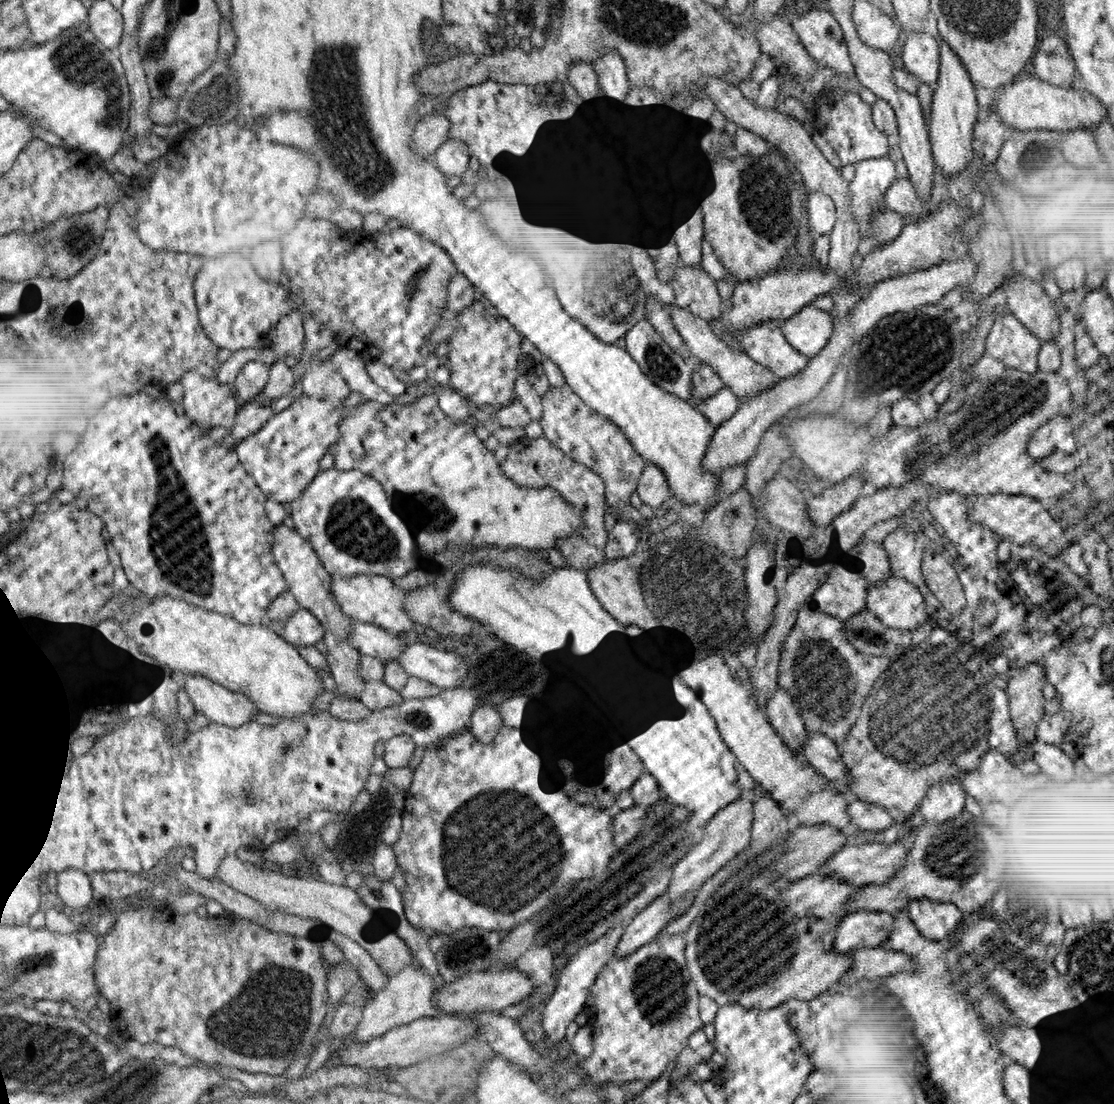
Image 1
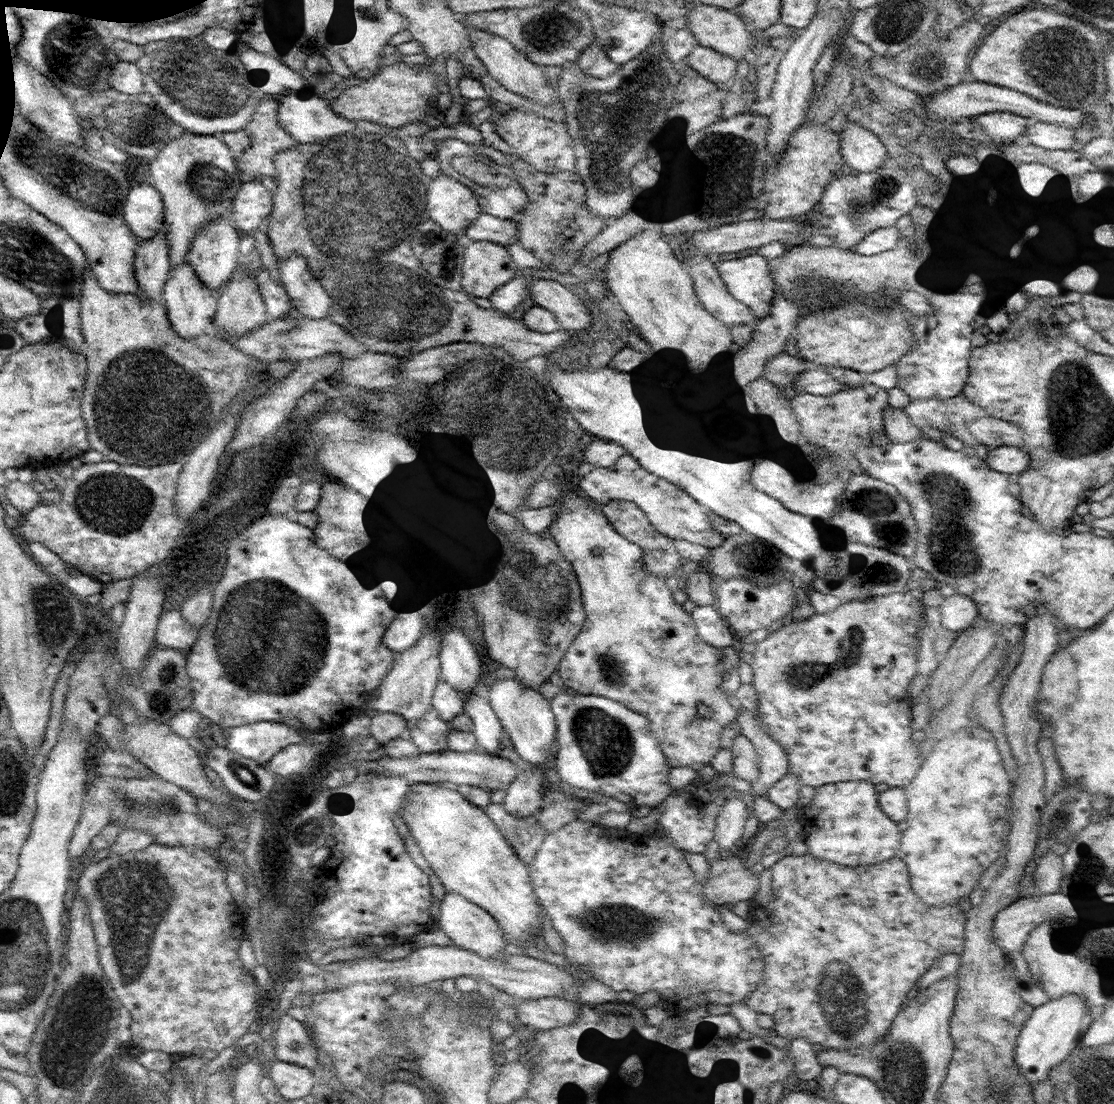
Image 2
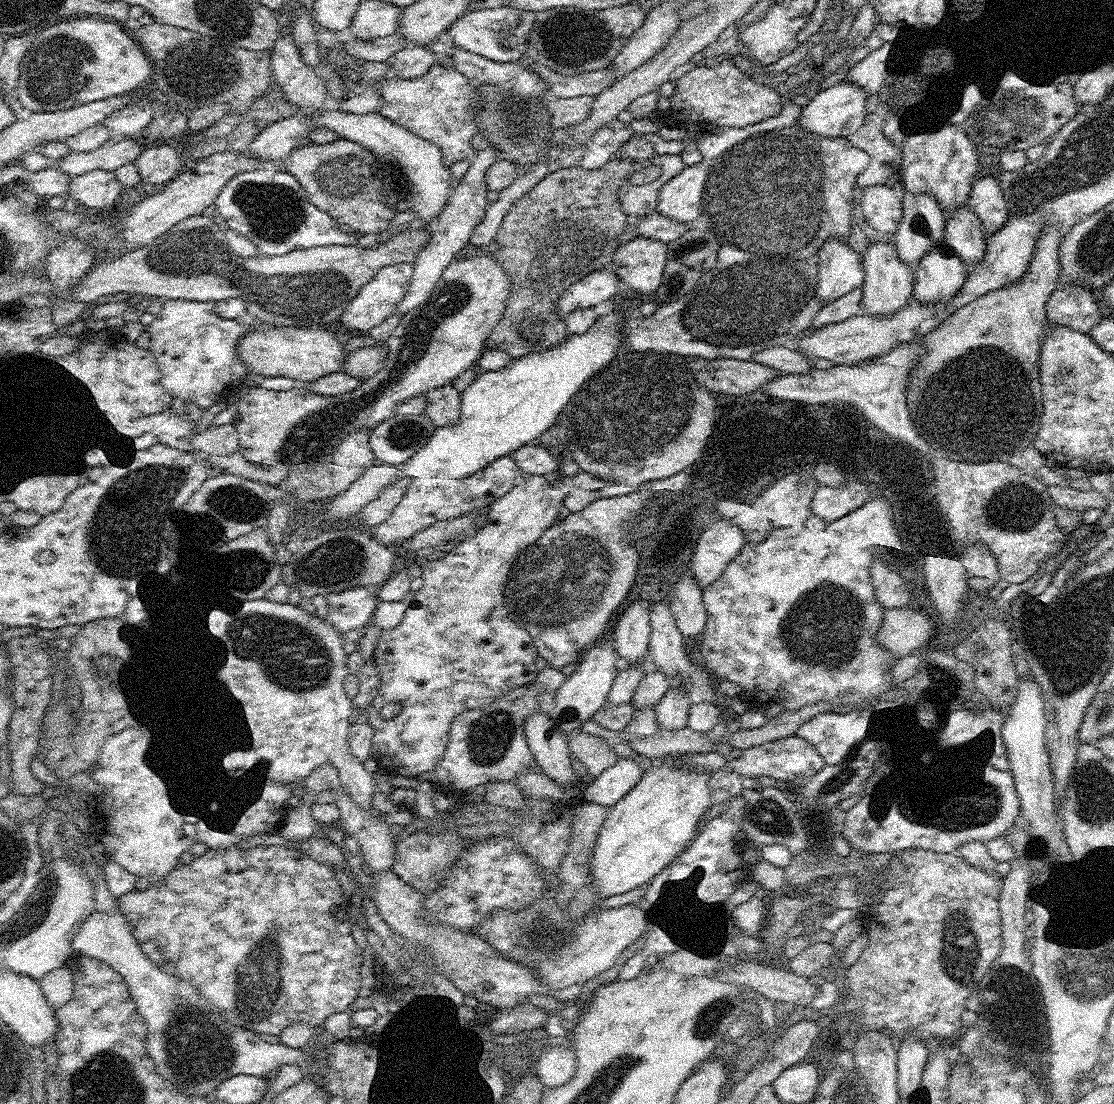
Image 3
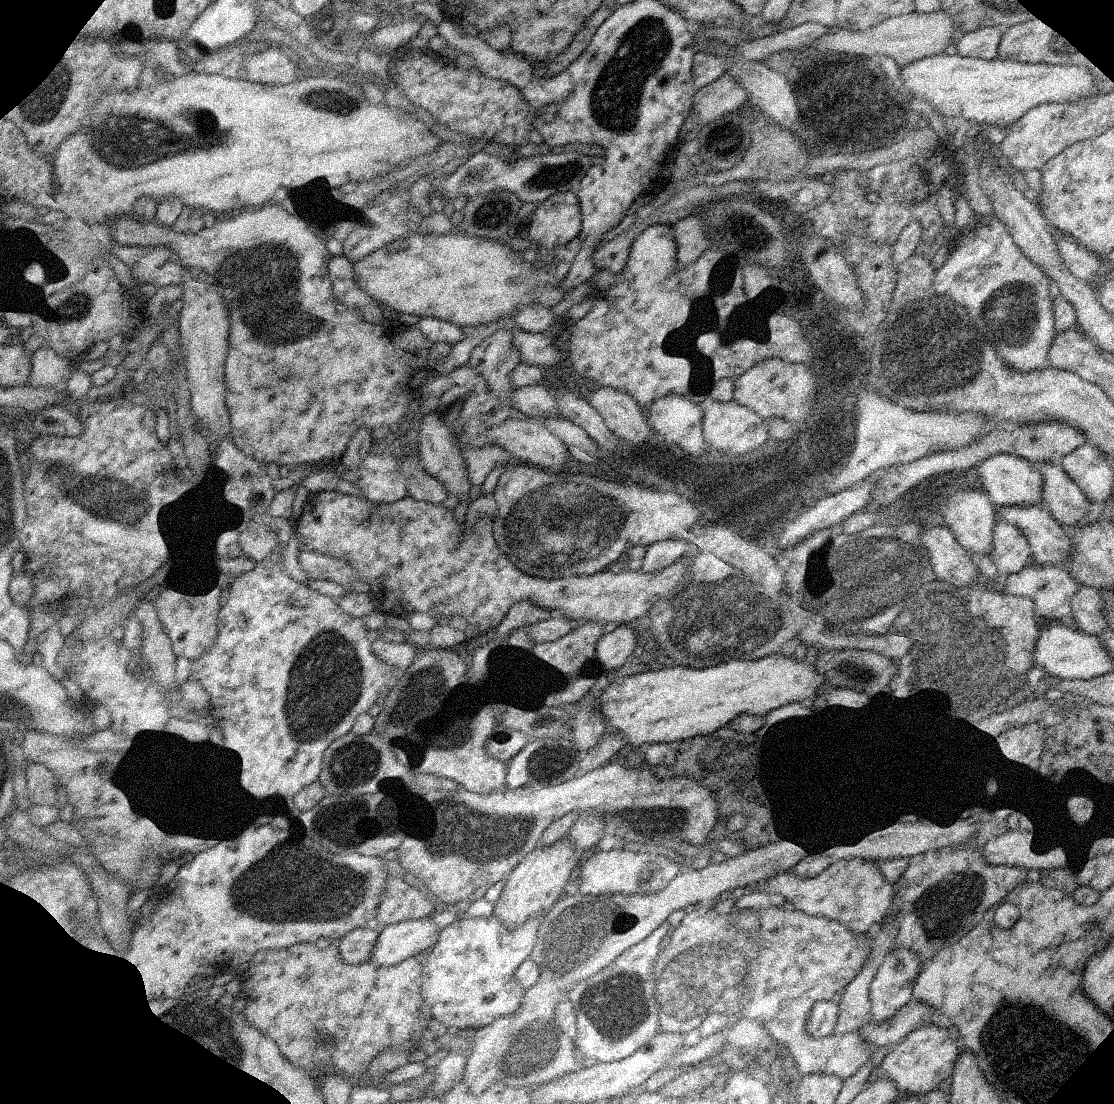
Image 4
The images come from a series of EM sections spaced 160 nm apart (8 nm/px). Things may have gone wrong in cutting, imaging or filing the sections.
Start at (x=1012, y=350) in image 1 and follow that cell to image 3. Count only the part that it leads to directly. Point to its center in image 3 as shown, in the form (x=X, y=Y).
(x=412, y=62)

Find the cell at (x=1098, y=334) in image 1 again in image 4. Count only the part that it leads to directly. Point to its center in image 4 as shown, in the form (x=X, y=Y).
(x=924, y=1058)

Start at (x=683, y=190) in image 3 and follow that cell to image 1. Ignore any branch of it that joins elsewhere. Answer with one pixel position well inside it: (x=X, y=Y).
(x=897, y=605)

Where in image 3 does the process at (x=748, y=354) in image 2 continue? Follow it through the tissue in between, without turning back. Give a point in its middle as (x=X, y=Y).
(x=443, y=407)

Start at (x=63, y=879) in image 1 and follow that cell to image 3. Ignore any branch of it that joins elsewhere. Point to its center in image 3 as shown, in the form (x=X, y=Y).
(x=794, y=1086)

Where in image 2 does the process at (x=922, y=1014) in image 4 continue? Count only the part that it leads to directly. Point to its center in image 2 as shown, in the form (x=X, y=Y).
(x=721, y=29)

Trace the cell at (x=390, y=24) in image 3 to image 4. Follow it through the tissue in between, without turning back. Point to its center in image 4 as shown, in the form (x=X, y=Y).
(x=795, y=961)

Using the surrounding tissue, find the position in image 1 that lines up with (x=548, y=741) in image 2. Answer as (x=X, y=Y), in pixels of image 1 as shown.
(x=370, y=585)

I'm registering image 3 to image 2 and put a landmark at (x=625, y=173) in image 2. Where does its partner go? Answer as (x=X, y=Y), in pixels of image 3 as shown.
(x=505, y=176)

